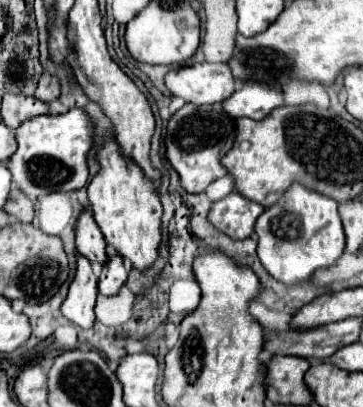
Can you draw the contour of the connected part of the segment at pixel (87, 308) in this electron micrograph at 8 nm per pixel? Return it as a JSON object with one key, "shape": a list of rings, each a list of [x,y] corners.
{"shape":[[[78,256],[78,270],[76,270],[76,276],[74,276],[74,280],[72,280],[72,284],[70,284],[70,290],[68,290],[68,296],[66,296],[66,300],[62,302],[62,314],[72,322],[72,324],[76,324],[76,326],[80,326],[80,328],[84,328],[84,330],[88,330],[88,328],[92,328],[94,326],[94,304],[96,304],[96,294],[98,294],[98,278],[92,274],[92,266],[90,266],[90,262],[86,260],[86,258],[82,258],[82,256]]]}

